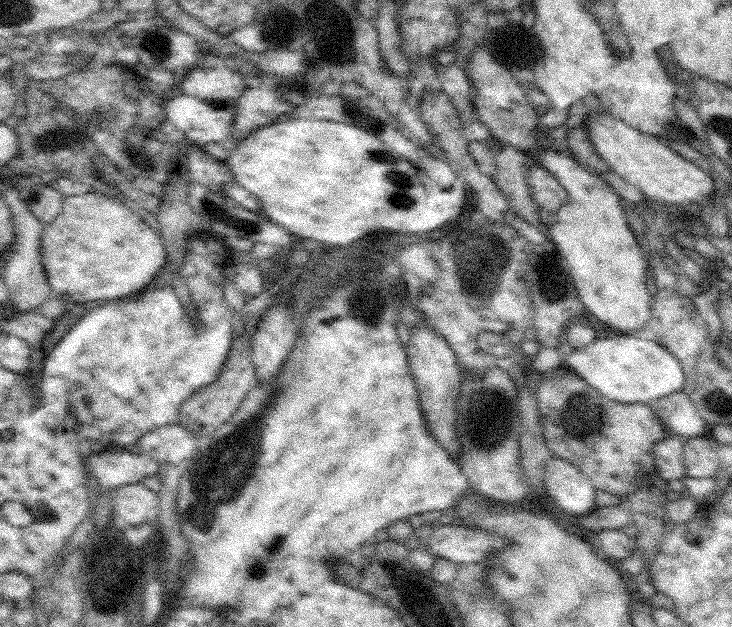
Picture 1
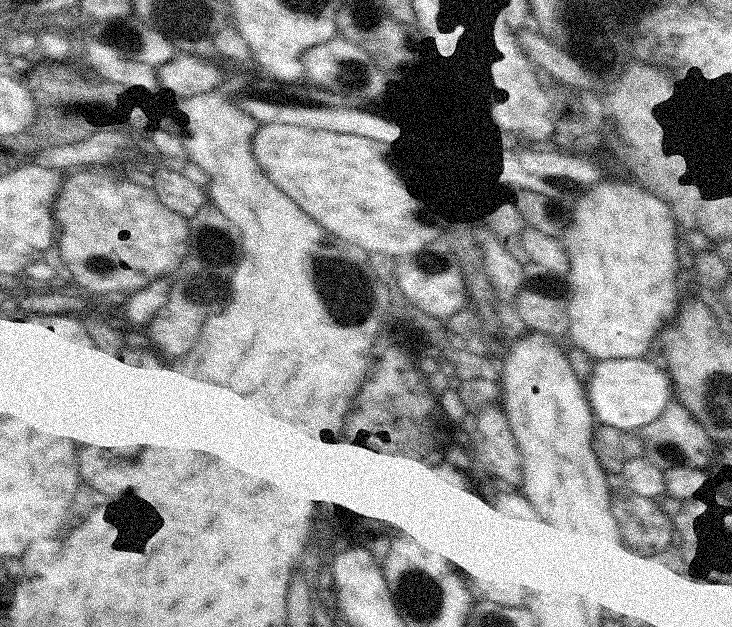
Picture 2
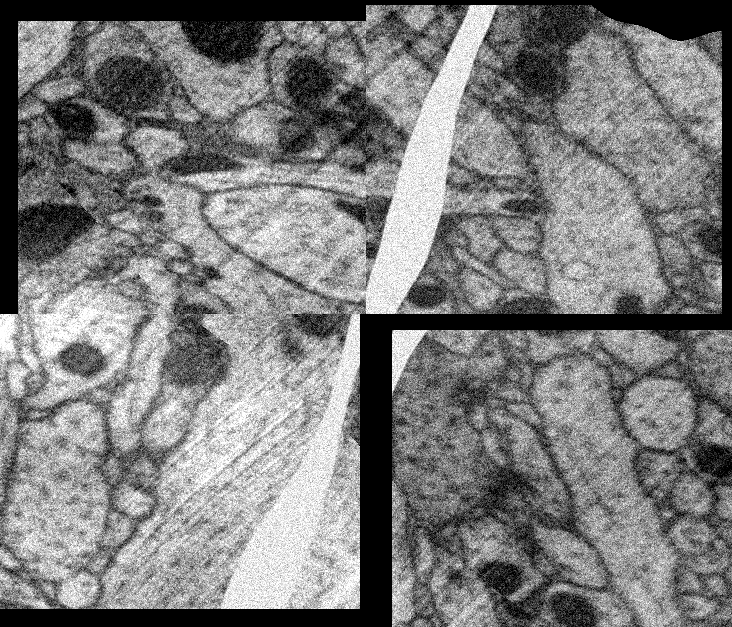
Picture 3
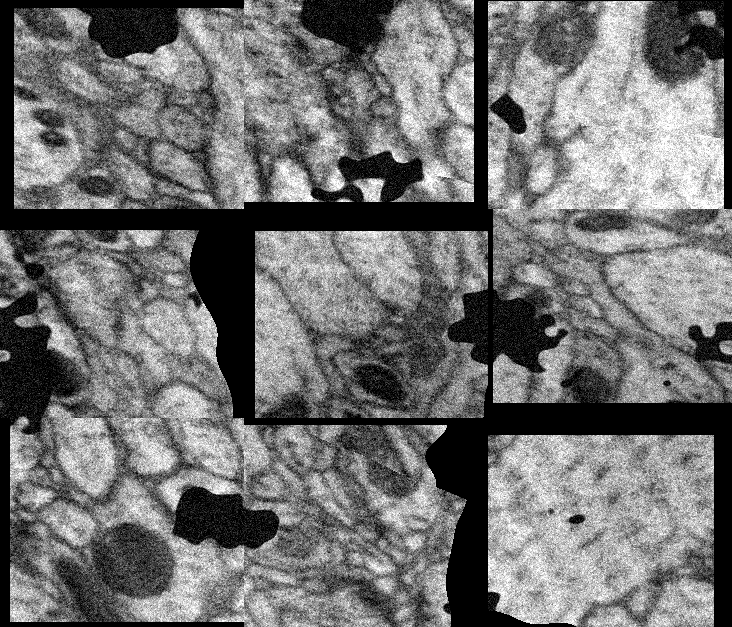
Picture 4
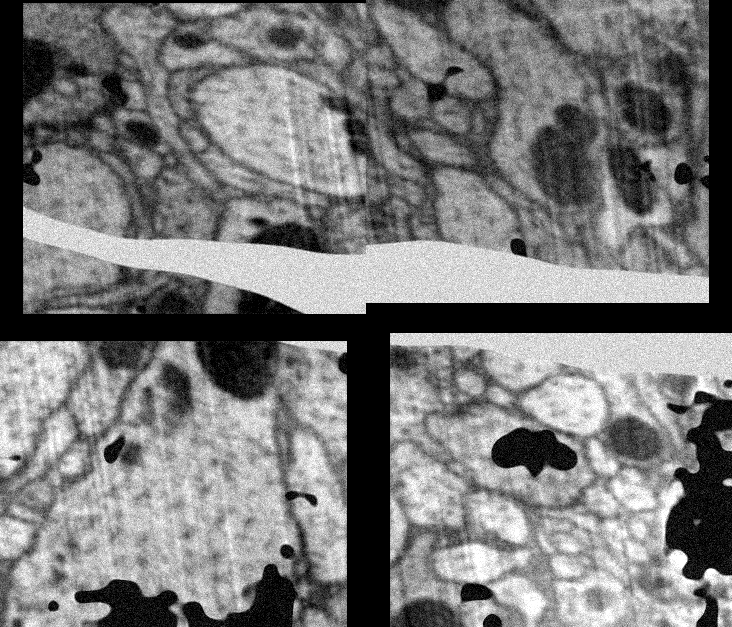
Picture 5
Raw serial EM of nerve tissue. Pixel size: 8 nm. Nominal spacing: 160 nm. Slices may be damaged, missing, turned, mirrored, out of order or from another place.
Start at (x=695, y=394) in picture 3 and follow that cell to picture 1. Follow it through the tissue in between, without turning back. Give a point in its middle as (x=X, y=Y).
(x=627, y=369)

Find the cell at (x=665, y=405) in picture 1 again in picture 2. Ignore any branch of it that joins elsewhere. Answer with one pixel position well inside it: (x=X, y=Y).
(x=642, y=476)

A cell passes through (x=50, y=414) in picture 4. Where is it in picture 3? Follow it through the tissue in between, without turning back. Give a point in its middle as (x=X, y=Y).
(x=731, y=500)

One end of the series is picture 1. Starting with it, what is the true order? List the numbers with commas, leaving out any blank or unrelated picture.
1, 5, 4, 3, 2

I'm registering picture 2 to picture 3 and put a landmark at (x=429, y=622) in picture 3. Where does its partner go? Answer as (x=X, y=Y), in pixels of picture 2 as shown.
(x=328, y=590)

